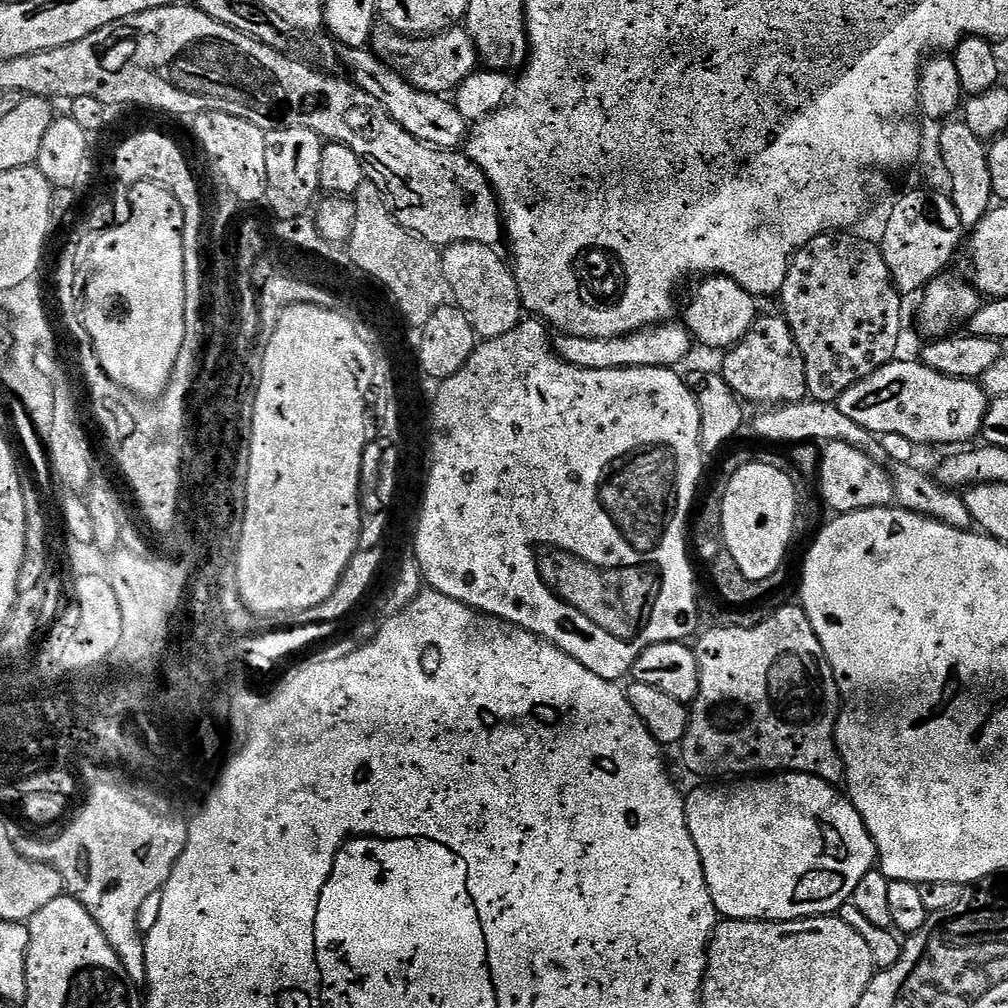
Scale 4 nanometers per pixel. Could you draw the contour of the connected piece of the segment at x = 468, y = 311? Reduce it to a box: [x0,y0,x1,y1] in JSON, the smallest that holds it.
[442,242,522,340]

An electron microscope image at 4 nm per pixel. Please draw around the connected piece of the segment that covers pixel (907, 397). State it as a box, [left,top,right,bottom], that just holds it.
[838,358,990,446]

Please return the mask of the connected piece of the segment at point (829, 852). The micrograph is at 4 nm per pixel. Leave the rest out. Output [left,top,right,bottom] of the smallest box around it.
[684,772,878,920]

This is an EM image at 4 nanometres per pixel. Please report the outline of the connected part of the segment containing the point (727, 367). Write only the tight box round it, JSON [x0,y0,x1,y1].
[723,315,808,406]

